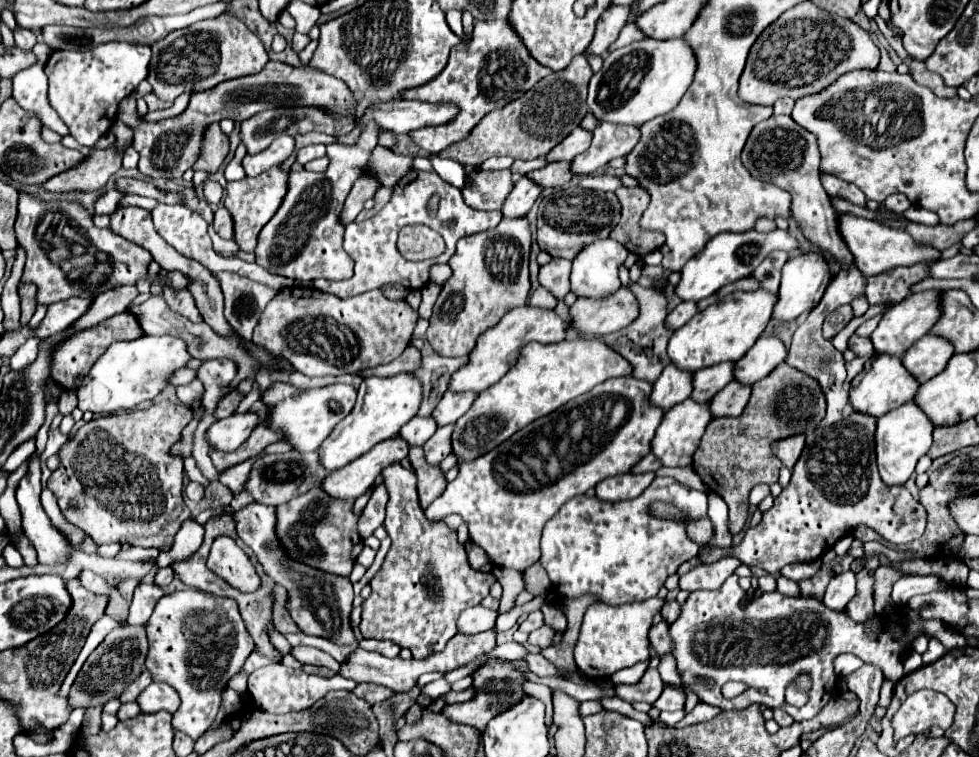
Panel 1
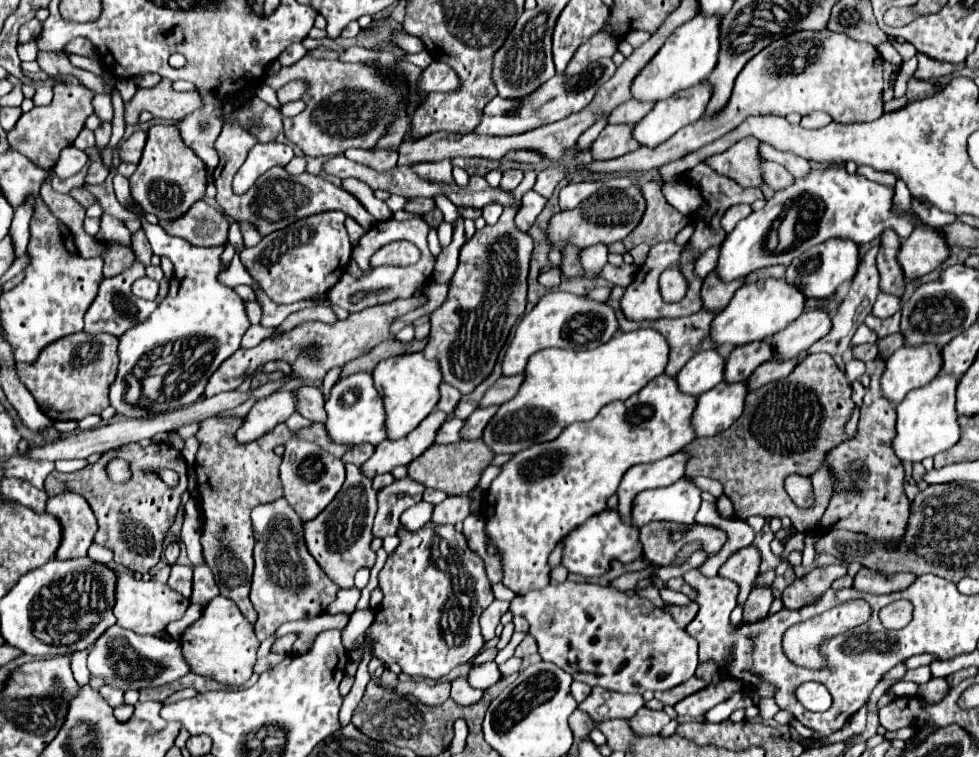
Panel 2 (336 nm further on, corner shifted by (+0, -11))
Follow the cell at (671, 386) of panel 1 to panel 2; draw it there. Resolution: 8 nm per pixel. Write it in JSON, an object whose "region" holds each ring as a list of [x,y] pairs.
{"region":[[[716,350],[698,352],[676,376],[678,390],[698,398],[708,392],[716,384],[722,382],[724,374],[724,358]]]}

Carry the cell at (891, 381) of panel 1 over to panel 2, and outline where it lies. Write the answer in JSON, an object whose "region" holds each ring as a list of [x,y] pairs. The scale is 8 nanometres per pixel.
{"region":[[[902,346],[888,360],[880,378],[882,394],[886,400],[898,404],[904,396],[932,382],[942,368],[938,346]]]}

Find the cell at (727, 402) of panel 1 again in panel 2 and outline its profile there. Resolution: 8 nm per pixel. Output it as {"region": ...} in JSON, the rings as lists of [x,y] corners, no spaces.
{"region":[[[792,358],[792,360],[788,360],[788,362],[772,362],[772,360],[768,360],[768,362],[760,364],[760,366],[754,370],[754,374],[748,378],[746,386],[750,386],[750,392],[752,392],[752,390],[756,390],[756,388],[760,388],[760,386],[764,386],[764,384],[768,384],[768,382],[786,378],[796,364],[798,364],[798,358]]]}

